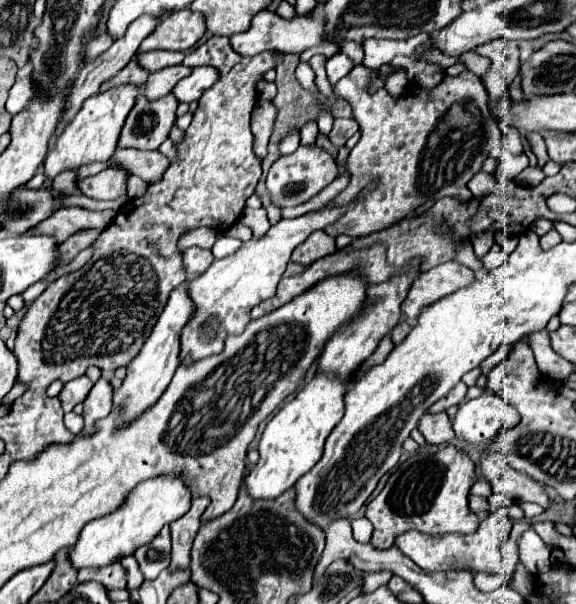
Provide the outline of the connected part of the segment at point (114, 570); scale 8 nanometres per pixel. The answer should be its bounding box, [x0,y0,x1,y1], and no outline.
[78,562,126,588]

